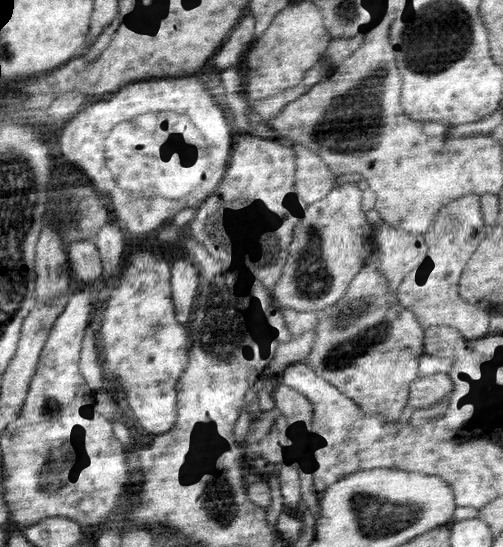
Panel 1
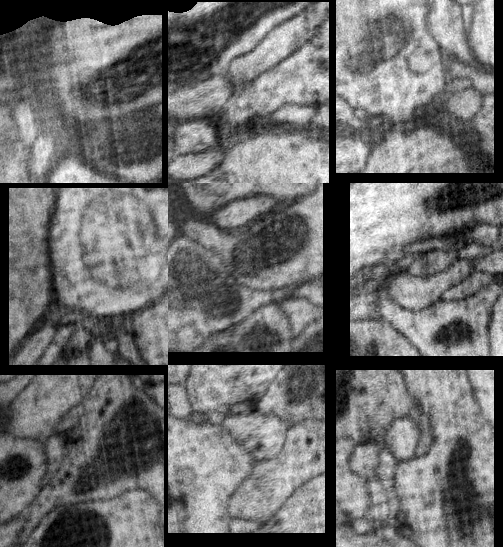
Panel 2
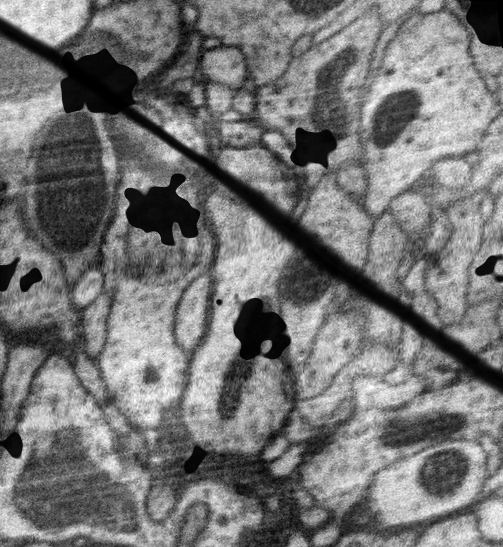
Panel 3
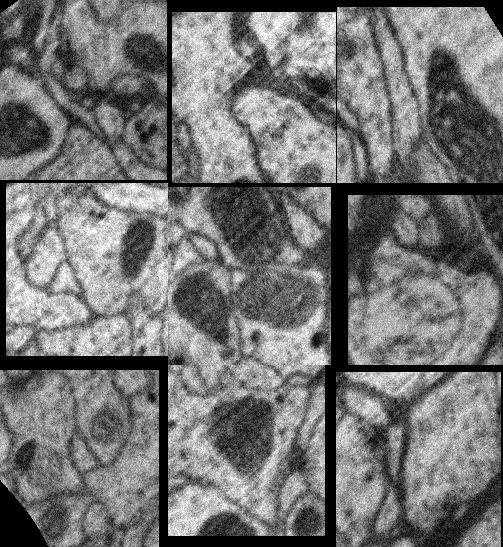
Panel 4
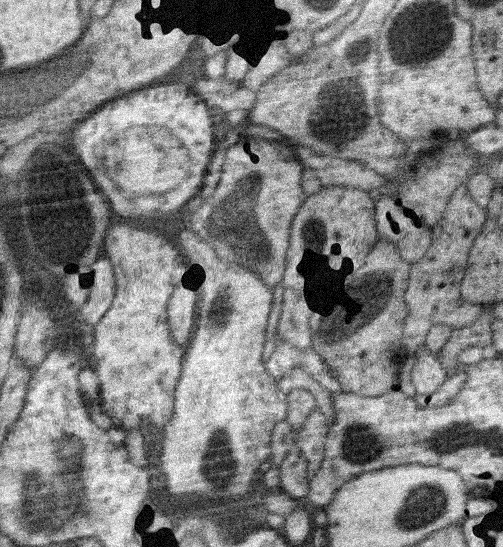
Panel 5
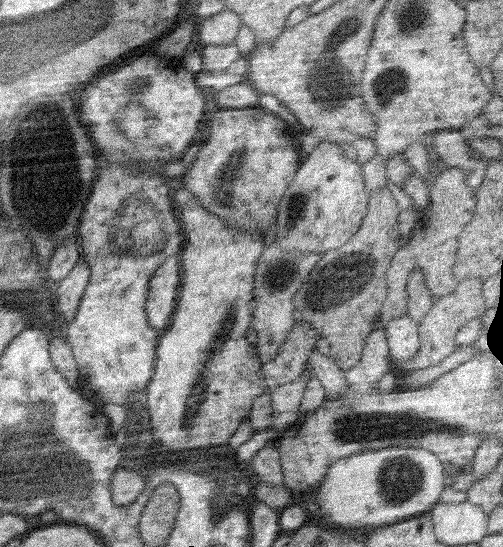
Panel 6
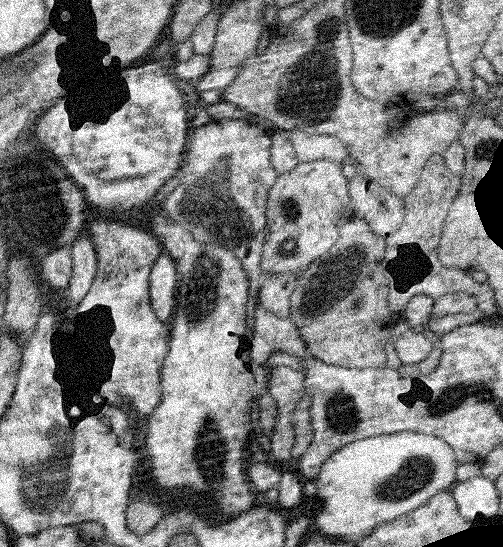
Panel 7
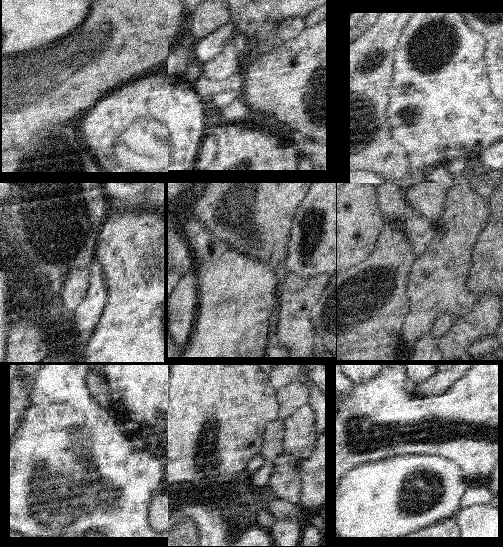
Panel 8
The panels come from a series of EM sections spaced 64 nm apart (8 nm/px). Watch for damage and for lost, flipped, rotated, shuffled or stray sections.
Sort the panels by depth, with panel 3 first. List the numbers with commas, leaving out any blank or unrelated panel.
3, 6, 8, 5, 7, 2, 1, 4

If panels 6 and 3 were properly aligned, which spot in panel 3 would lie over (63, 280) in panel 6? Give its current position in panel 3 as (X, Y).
(90, 300)

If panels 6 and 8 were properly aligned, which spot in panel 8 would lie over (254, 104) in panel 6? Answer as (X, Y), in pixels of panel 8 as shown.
(254, 117)

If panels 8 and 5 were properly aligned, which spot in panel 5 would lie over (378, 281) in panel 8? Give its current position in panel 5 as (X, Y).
(376, 286)

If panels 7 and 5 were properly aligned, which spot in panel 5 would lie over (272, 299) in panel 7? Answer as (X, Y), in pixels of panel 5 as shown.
(289, 324)

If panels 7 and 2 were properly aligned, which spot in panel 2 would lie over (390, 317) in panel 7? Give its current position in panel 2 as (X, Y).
(362, 429)

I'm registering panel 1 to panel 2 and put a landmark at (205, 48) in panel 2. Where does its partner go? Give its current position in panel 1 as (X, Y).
(2, 301)

